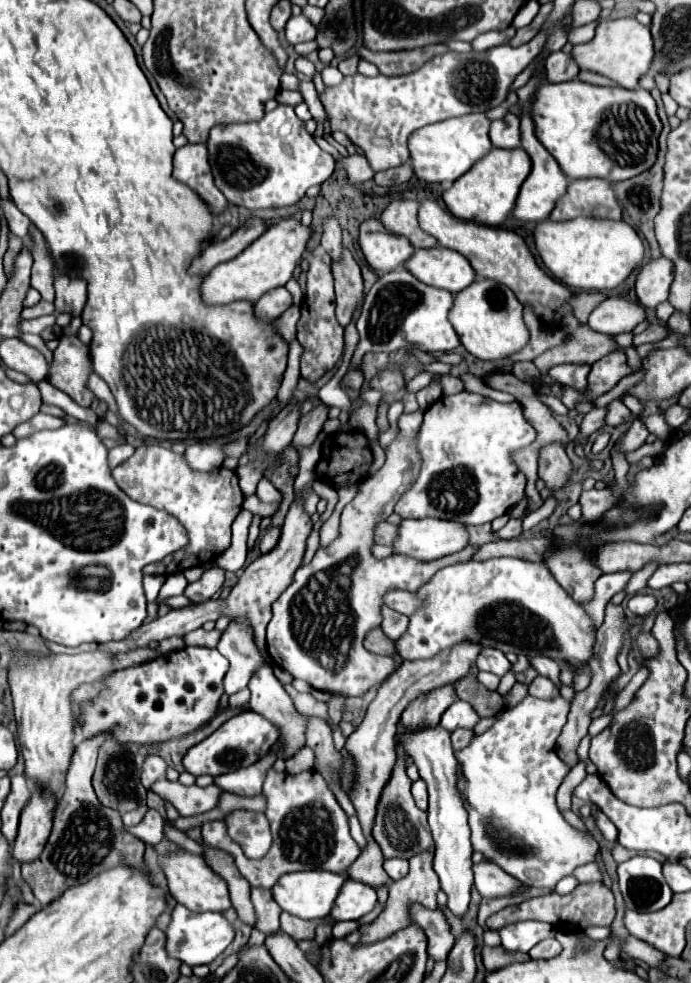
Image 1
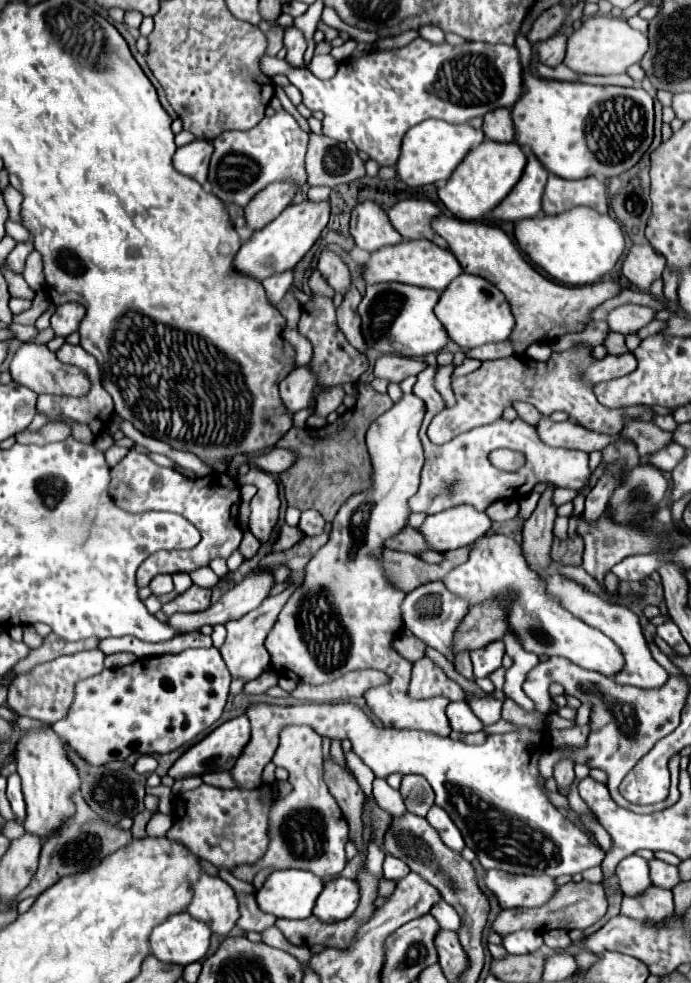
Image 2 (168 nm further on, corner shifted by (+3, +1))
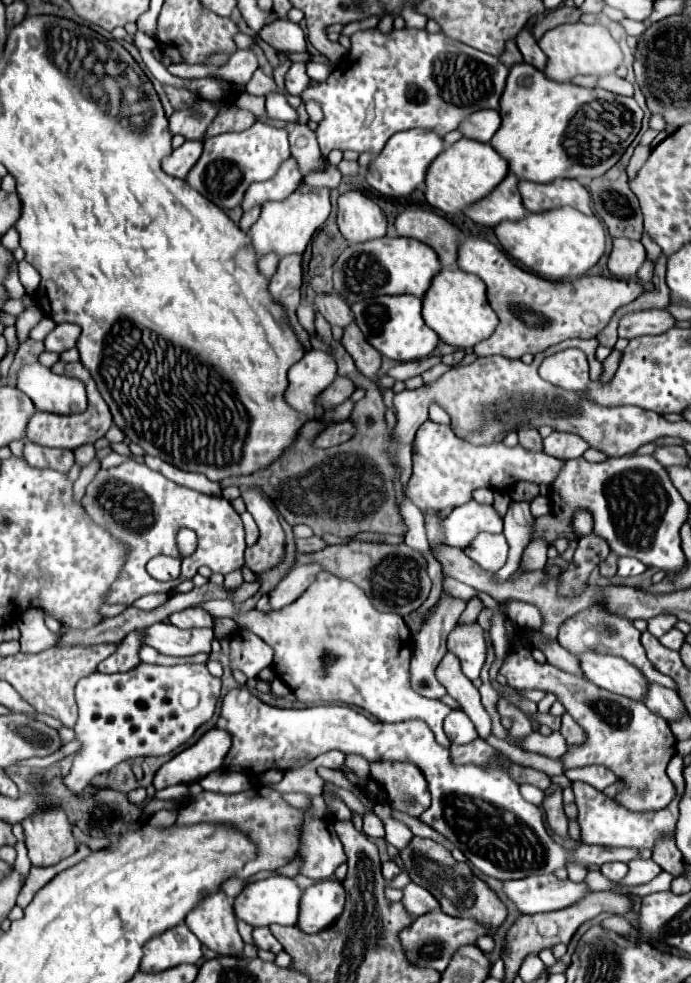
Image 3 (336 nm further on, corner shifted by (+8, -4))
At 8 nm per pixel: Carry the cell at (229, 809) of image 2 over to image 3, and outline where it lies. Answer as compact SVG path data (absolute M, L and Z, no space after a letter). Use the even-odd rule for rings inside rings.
M255 787L255 789L247 789L241 793L231 793L231 795L223 795L223 793L211 793L211 791L203 791L195 797L191 797L181 809L179 809L179 817L177 817L177 825L193 825L193 823L235 823L235 827L239 827L241 831L245 831L257 845L257 857L253 861L249 861L239 873L237 877L241 879L249 879L251 875L259 873L259 871L275 871L281 869L283 865L287 865L289 861L293 861L293 857L297 855L299 843L301 843L301 831L303 831L303 811L291 807L281 793L277 793L271 787Z

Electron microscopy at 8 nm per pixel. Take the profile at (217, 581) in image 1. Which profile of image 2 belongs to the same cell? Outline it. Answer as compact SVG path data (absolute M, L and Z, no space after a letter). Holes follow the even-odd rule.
M190 586L186 592L176 596L172 602L162 606L162 612L170 616L172 612L198 612L198 608L208 608L210 604L210 594L212 590L200 588L200 586Z

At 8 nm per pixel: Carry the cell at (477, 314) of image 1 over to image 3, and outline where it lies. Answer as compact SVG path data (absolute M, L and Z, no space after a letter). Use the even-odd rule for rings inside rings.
M441 269L433 277L421 301L423 301L421 317L425 325L431 327L439 335L441 341L461 347L461 349L469 349L475 343L487 339L499 323L495 311L489 309L487 305L485 283L479 277L465 273L461 269Z

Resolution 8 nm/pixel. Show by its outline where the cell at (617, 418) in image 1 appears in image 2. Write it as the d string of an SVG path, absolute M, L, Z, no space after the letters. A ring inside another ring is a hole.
M626 418L624 420L622 436L628 436L636 442L636 446L640 448L642 460L646 460L644 456L654 454L662 446L672 442L672 432L664 432L658 426L654 426L652 422L644 422L644 420L636 420L636 418Z

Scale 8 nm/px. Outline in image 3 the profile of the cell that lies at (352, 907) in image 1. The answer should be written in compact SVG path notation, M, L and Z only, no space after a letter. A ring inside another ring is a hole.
M319 881L303 891L299 903L299 919L295 927L303 933L319 933L327 929L343 911L345 891L339 881Z

